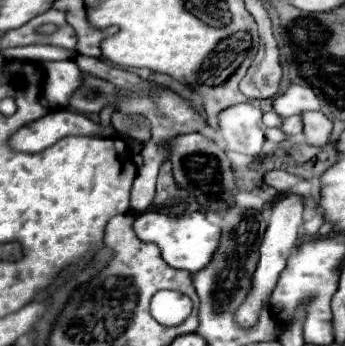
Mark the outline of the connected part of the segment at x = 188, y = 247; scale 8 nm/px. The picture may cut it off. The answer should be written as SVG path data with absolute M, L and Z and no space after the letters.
M144 211L134 221L134 231L140 241L156 243L162 249L164 261L174 269L186 269L196 273L198 269L204 269L208 261L212 261L218 245L220 245L220 227L210 223L204 213L194 211L180 217L174 215L162 215L158 211Z

